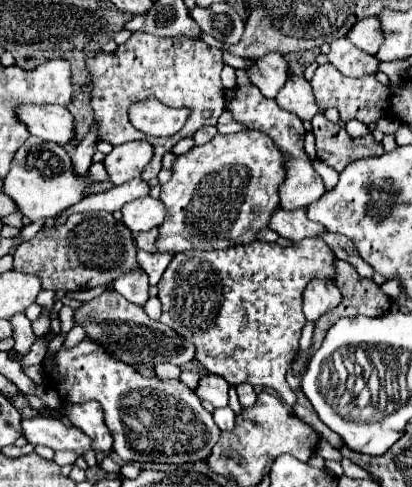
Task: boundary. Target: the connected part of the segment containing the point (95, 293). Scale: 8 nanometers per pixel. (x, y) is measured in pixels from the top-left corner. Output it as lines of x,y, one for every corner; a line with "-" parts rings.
100,285
95,289
86,290
86,291
71,291
67,294
71,296
72,299
76,299
81,302
87,302
94,299
95,297
98,297
101,293
103,293
104,291
110,288
111,285

